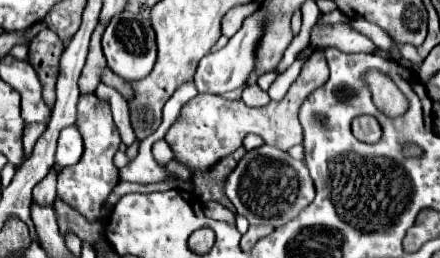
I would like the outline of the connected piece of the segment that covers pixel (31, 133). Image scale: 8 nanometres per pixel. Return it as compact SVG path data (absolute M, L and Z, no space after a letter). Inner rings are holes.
M43 123L43 127L39 127L39 125L35 125L35 127L25 127L25 131L23 131L23 151L25 151L25 153L23 153L23 161L29 159L35 141L37 141L39 135L45 131L45 125L47 125L47 123Z

